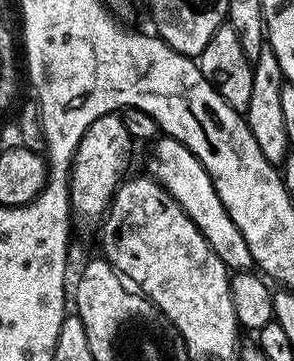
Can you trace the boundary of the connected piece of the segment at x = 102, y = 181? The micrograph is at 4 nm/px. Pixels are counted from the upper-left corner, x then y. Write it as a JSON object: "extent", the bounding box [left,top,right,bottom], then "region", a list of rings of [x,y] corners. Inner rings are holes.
{"extent":[71,113,133,223],"region":[[[118,113],[106,114],[89,124],[71,161],[71,212],[76,223],[98,223],[111,209],[111,200],[128,173],[126,170],[127,161],[131,158],[131,146],[133,139],[129,136],[129,128],[125,128]]]}

